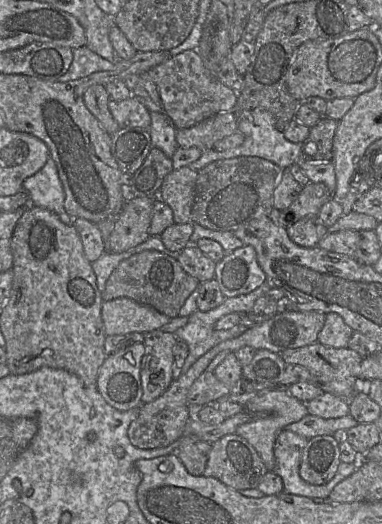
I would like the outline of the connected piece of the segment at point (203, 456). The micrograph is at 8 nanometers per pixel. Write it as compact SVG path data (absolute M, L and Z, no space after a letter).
M182 435L178 439L176 455L188 472L194 476L203 475L212 444L195 436Z

